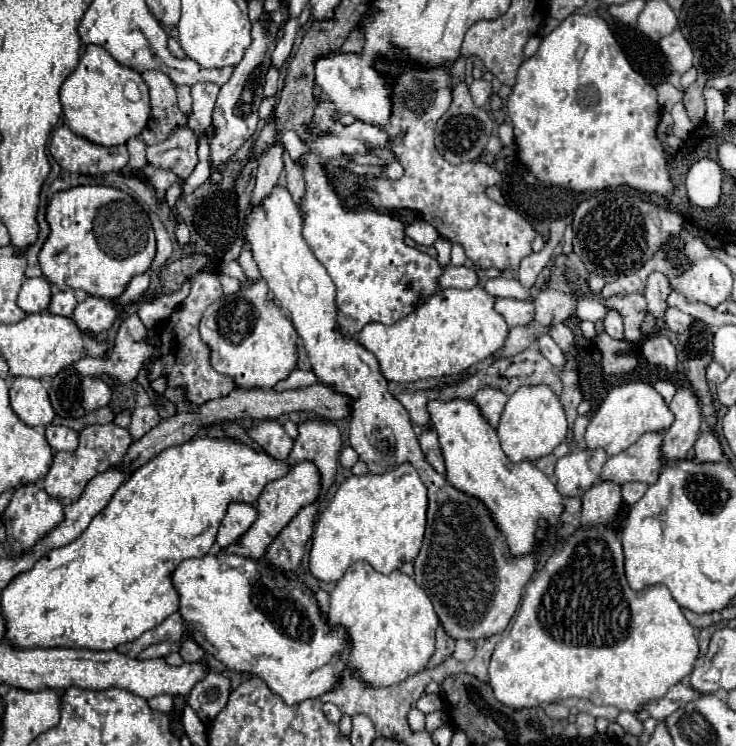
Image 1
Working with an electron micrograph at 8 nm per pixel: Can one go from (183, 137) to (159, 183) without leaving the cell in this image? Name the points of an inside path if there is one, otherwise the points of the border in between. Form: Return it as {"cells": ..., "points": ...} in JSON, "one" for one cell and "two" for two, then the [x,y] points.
{"cells":"two","points":[[147,163],[158,168],[171,170],[175,175],[179,176],[179,179],[186,179]]}

